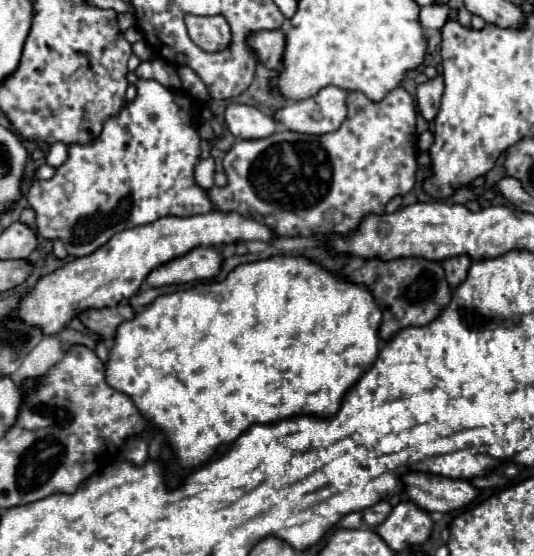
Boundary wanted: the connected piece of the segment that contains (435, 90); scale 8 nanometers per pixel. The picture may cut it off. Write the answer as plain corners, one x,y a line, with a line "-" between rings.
437,75
435,79
431,79
423,85
417,85
417,107
419,107
419,113
423,115
423,119
427,119
427,121
435,119
441,95
443,95
443,77
441,75

